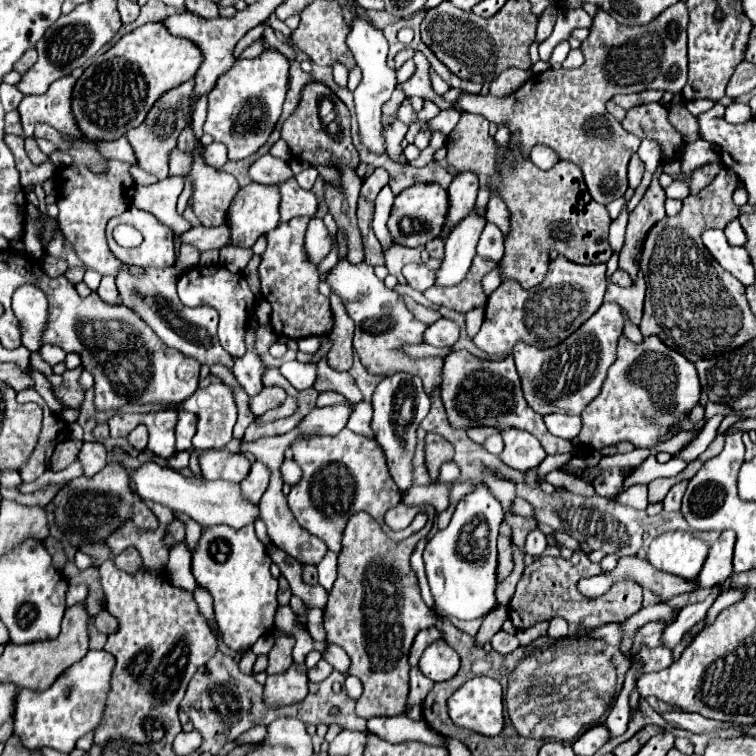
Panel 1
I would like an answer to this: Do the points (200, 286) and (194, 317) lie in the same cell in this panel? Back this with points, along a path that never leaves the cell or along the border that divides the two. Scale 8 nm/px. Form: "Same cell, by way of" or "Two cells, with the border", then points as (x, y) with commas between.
Two cells, with the border (180, 274), (177, 283), (178, 296), (186, 306), (196, 307)

